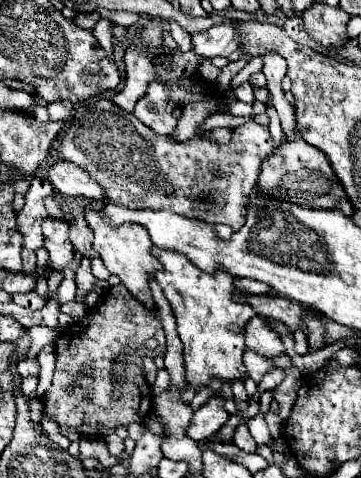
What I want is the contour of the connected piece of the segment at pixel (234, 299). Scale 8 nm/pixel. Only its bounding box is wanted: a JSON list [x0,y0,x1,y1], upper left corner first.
[152,247,256,387]

